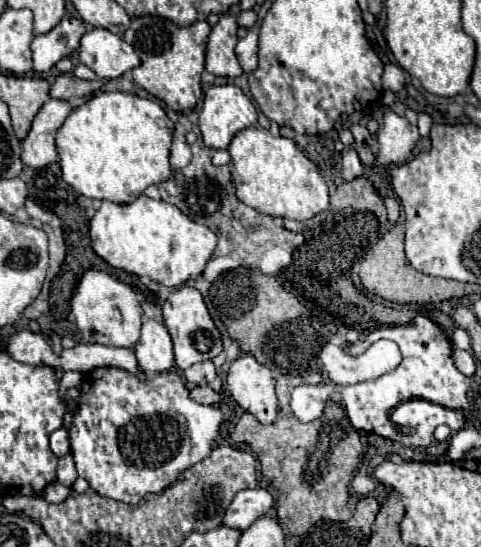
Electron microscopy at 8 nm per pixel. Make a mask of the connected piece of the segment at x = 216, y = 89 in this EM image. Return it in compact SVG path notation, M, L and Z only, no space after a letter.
M224 84L224 86L212 86L206 92L204 98L204 106L200 112L200 132L204 138L204 144L210 148L228 148L228 144L232 142L232 138L248 128L248 126L256 126L258 124L258 114L256 108L252 106L252 102L248 100L248 96L234 84Z

